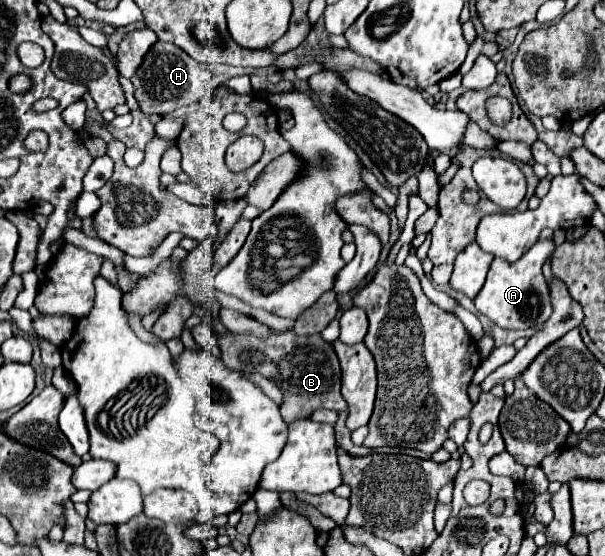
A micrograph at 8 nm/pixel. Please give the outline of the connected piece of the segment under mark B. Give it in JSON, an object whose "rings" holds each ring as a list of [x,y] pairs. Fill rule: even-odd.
{"rings":[[[292,330],[270,332],[268,338],[254,334],[226,334],[220,340],[222,362],[242,374],[258,372],[272,380],[284,392],[284,404],[280,406],[286,424],[310,418],[318,408],[328,408],[334,412],[346,410],[346,400],[340,394],[340,364],[330,342],[320,334],[298,336]]]}

